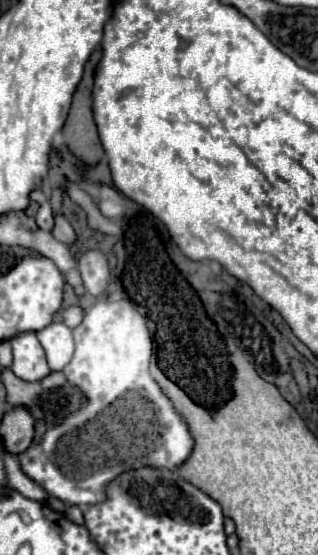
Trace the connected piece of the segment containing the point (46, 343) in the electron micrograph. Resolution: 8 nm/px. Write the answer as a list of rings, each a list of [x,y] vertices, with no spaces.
[[[53,321],[37,333],[39,343],[47,353],[51,371],[61,371],[73,357],[73,333],[63,321]]]

